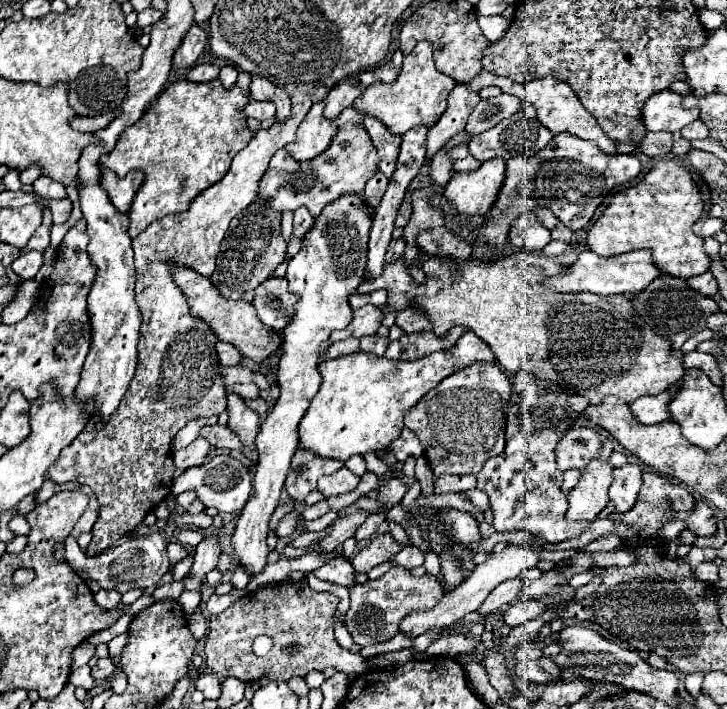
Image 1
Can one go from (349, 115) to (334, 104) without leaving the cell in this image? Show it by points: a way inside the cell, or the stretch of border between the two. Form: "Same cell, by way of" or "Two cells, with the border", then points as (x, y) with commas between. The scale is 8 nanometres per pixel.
Two cells, with the border (324, 102), (323, 117), (328, 118), (328, 120), (336, 119), (345, 109), (347, 109), (347, 107), (352, 106)

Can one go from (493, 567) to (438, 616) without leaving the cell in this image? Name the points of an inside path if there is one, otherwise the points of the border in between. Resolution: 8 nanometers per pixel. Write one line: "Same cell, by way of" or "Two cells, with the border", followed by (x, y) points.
Same cell, by way of (464, 592)

